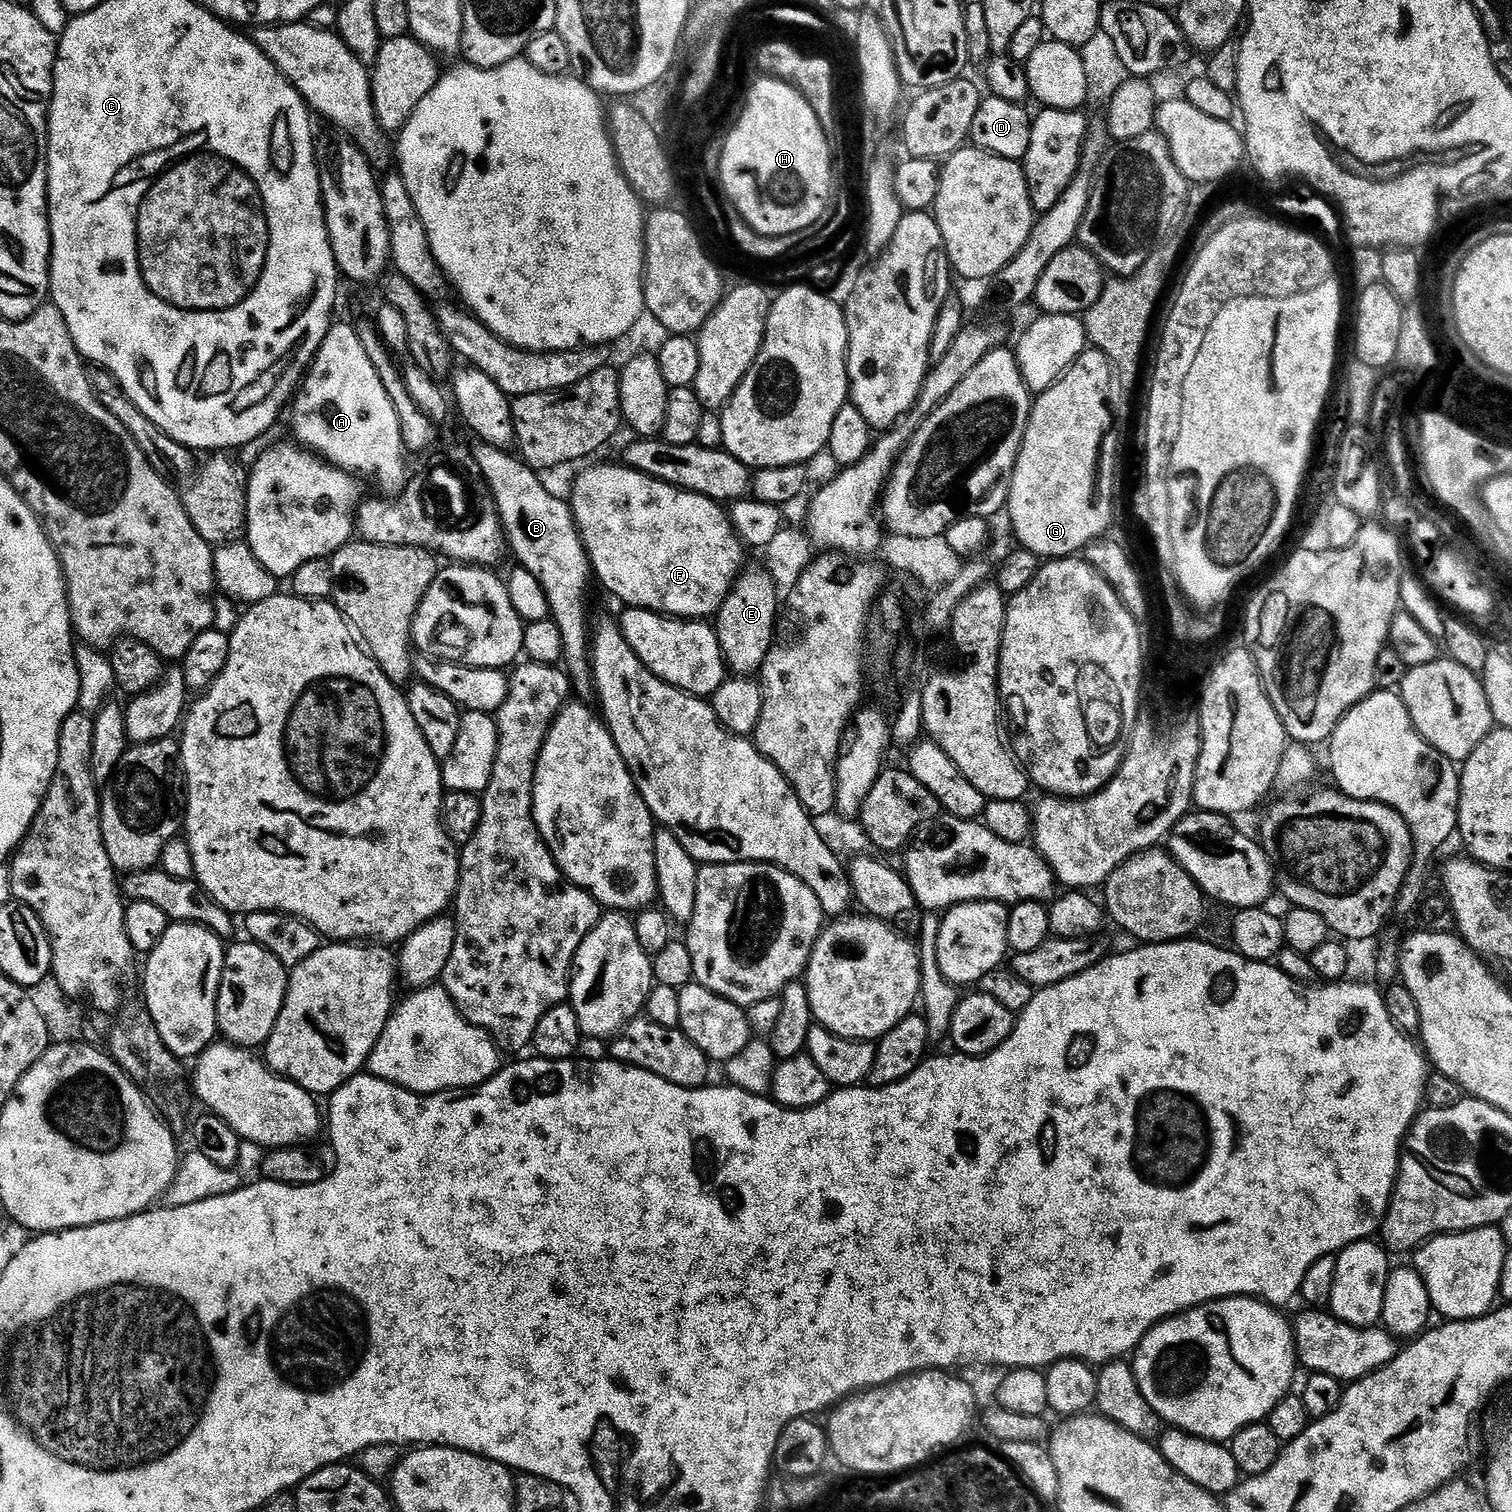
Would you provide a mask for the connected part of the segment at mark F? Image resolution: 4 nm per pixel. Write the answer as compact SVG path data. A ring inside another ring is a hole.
M623 463L596 464L593 468L586 469L577 478L576 485L572 488L570 503L572 514L576 517L576 526L580 529L580 536L584 540L584 548L588 551L588 560L592 563L595 579L597 581L601 580L604 583L605 590L613 592L621 600L621 605L630 608L645 608L651 612L658 612L681 620L712 618L723 607L724 600L732 593L732 589L745 567L745 565L743 566L744 552L746 553L745 545L737 535L736 527L732 524L731 515L726 511L723 503L714 501L709 496L700 496L697 492L685 492L683 488L676 488L672 484L656 480L652 476L647 476L645 472L629 468Z

